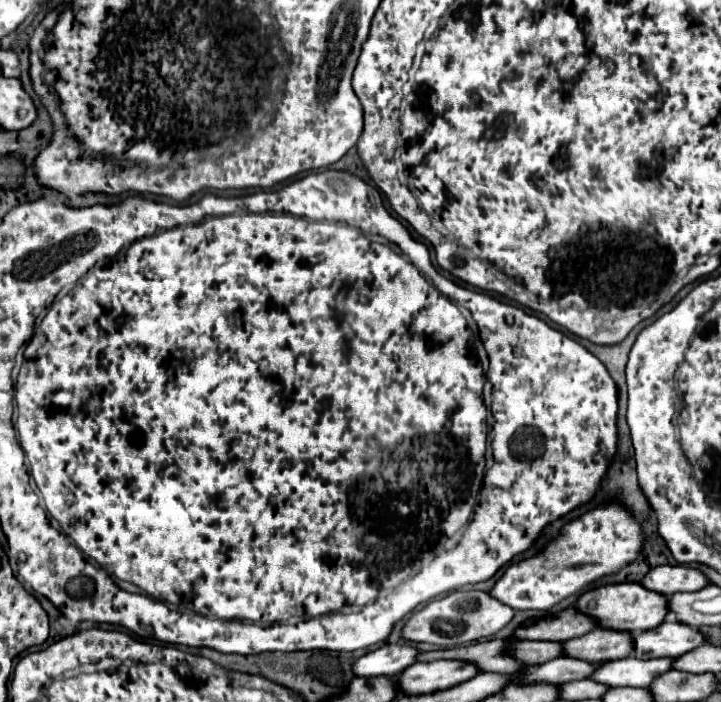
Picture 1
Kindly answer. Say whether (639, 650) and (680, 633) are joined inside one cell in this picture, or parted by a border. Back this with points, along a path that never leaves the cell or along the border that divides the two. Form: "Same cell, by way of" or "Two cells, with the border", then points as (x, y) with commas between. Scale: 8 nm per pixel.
Same cell, by way of (663, 644), (680, 636)

